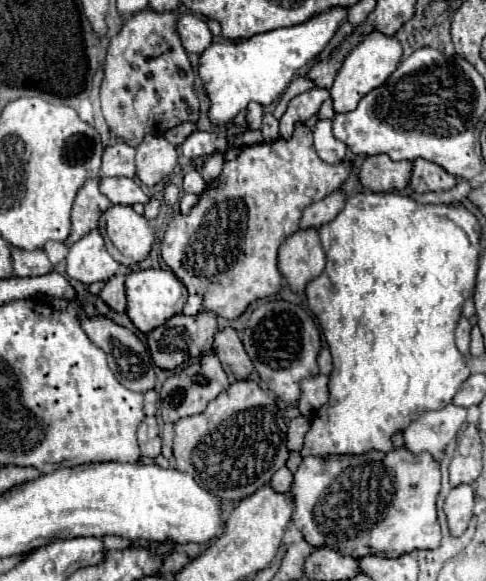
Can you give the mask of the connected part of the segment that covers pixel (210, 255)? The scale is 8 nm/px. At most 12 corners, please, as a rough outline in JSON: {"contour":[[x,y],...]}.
{"contour":[[312,132],[246,146],[170,220],[162,260],[238,318],[348,164]]}

